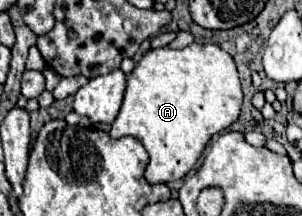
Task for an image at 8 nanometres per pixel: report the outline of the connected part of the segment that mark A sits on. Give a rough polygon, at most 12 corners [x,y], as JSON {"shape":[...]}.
{"shape":[[219,45],[147,51],[109,135],[139,139],[145,179],[183,179],[239,119]]}

